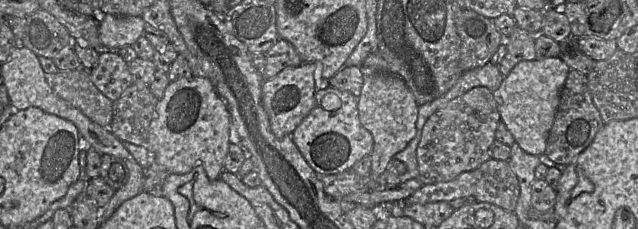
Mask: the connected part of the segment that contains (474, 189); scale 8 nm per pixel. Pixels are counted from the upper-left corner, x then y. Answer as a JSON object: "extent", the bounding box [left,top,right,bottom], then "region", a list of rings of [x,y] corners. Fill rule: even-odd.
{"extent":[393,158,520,212],"region":[[[490,158],[478,168],[463,172],[451,181],[422,185],[421,188],[416,190],[404,201],[394,201],[393,203],[423,205],[431,202],[450,202],[458,198],[473,197],[476,202],[490,203],[506,211],[513,212],[516,208],[519,195],[520,186],[518,179],[509,163],[507,161]]]}

